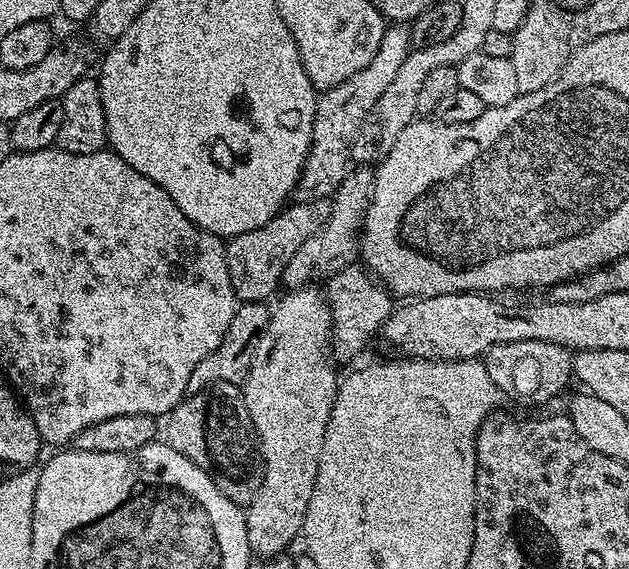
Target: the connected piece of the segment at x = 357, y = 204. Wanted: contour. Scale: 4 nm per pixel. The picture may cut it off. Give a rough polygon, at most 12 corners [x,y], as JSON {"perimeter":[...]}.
{"perimeter":[[355,168],[329,220],[293,252],[284,287],[356,265],[375,176]]}

